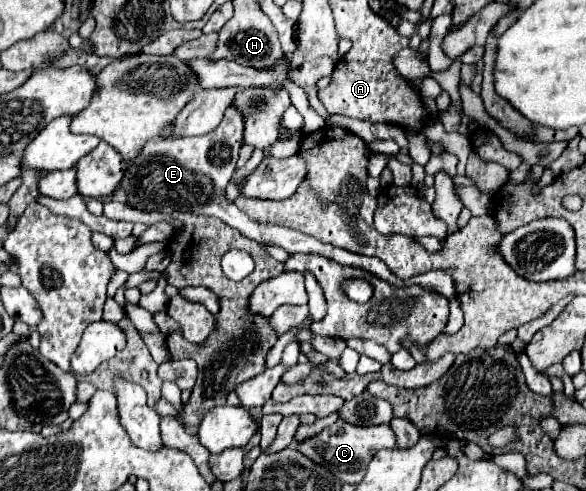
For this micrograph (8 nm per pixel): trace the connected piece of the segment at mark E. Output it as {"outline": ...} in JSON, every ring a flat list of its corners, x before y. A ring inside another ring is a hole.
{"outline":[[230,105,224,113,222,123,200,137,176,137,176,139,150,139,140,155,126,163,124,179,120,181,120,187,126,193,126,201,134,209,144,211,186,211,194,215,210,215,218,217,230,227,238,229,244,237,254,239,260,245,276,245,292,253,316,253,322,257,328,257,332,261,338,261,340,265,358,267,360,255,348,253,344,249,336,249,332,245,324,245,300,231,282,227,282,225,270,225,260,223,244,215,238,207,226,201,226,185,236,169,238,151,244,141,244,115]]}

